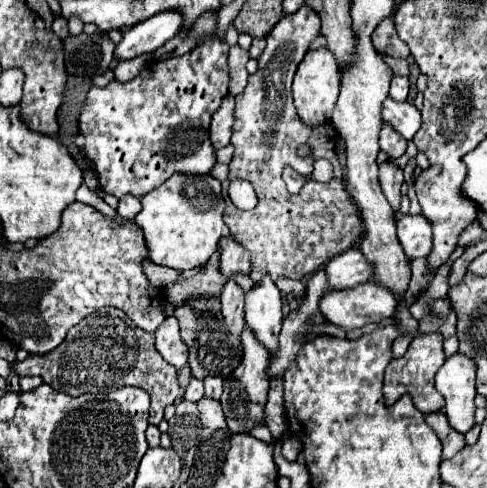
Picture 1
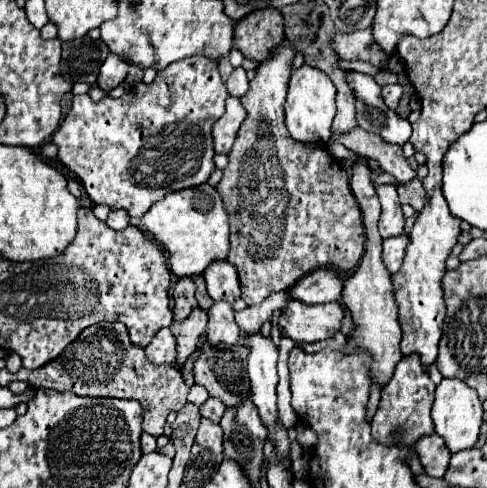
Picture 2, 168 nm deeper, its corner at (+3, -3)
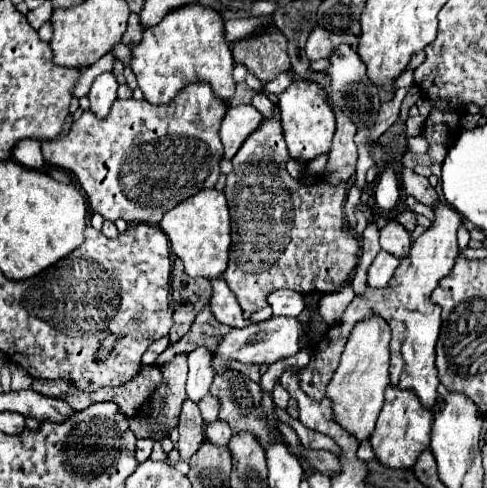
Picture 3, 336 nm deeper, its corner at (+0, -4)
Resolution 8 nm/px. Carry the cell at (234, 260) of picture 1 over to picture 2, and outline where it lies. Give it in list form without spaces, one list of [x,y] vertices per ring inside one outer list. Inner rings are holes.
[[[227,260],[209,264],[209,268],[203,272],[203,278],[207,284],[207,292],[213,300],[225,300],[233,304],[241,294],[237,270]]]

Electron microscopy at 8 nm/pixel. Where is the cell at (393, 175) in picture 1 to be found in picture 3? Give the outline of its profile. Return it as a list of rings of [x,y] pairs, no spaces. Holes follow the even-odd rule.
[[[390,219],[380,229],[380,245],[382,245],[382,249],[396,255],[396,257],[406,257],[408,249],[410,249],[410,243],[412,243],[410,233],[396,219]]]

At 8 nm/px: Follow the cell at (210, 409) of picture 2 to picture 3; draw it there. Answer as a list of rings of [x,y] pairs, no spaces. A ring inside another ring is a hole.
[[[218,419],[218,421],[212,421],[212,423],[206,423],[206,435],[216,445],[228,445],[228,441],[232,437],[232,429],[228,429],[228,425],[224,425]]]

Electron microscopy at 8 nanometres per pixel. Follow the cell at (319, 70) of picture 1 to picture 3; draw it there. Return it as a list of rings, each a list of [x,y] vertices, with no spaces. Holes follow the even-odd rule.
[[[298,79],[278,99],[282,111],[282,129],[290,155],[298,161],[312,161],[314,157],[328,153],[336,125],[334,125],[334,111],[326,101],[324,89],[320,89],[320,85],[314,81]]]

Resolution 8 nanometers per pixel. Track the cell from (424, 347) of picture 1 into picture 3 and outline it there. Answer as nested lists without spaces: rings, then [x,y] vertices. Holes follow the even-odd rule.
[[[390,385],[386,389],[386,401],[376,421],[376,429],[370,435],[372,449],[380,463],[394,467],[394,469],[410,469],[414,467],[418,455],[430,447],[430,433],[432,433],[432,419],[434,411],[424,407],[412,389],[400,389]]]

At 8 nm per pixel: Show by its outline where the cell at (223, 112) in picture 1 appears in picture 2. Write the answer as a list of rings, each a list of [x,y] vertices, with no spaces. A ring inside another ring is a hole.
[[[227,98],[227,110],[225,114],[215,122],[213,126],[213,140],[215,140],[215,152],[217,154],[229,154],[231,146],[237,138],[239,126],[243,124],[247,112],[239,98]]]

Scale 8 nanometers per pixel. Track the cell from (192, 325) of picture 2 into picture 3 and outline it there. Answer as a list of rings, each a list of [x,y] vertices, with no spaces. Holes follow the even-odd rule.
[[[178,353],[170,363],[160,367],[164,375],[164,385],[150,397],[150,401],[144,405],[142,413],[130,419],[130,429],[136,433],[136,437],[152,437],[152,439],[162,439],[166,437],[176,425],[178,425],[178,415],[182,409],[182,403],[186,399],[186,373],[188,373],[188,355]]]

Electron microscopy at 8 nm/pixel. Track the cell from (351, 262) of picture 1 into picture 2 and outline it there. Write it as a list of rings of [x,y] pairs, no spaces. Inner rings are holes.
[[[309,272],[309,276],[301,278],[295,286],[287,290],[291,300],[299,300],[303,304],[323,304],[337,302],[341,298],[343,280],[337,280],[337,272]]]

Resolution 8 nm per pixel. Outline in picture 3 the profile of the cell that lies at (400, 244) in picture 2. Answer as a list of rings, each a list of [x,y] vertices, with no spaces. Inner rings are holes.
[[[380,251],[372,263],[372,267],[368,269],[368,285],[370,287],[384,287],[388,285],[388,281],[392,279],[396,267],[400,265],[398,257],[392,257],[392,253],[388,251]]]

